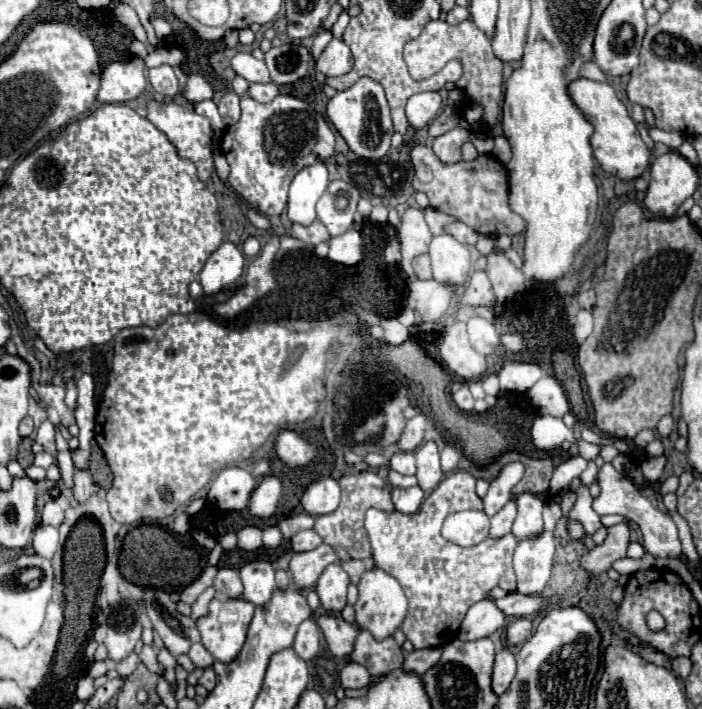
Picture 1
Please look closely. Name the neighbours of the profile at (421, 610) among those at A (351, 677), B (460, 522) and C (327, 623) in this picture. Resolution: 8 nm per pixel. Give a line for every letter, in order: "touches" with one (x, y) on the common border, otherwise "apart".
A: apart
B: touches (452, 541)
C: apart

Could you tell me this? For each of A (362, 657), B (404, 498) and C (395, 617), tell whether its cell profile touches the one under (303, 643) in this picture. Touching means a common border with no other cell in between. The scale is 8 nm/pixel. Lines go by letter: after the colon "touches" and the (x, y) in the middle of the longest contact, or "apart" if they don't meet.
A: apart
B: apart
C: apart

